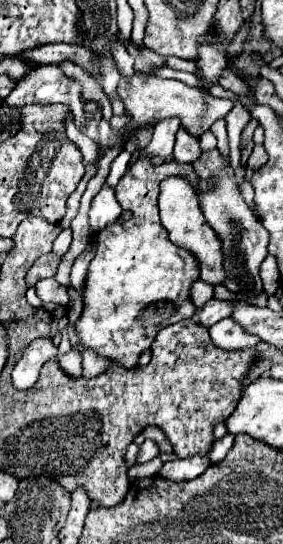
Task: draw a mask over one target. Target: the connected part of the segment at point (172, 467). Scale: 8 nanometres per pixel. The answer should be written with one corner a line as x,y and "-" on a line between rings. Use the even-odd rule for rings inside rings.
193,456
193,458
183,458
183,460
181,458
165,460
157,476
161,474
161,478
169,478
169,480
189,480
203,474
209,464
211,464
209,458
203,458
203,456

